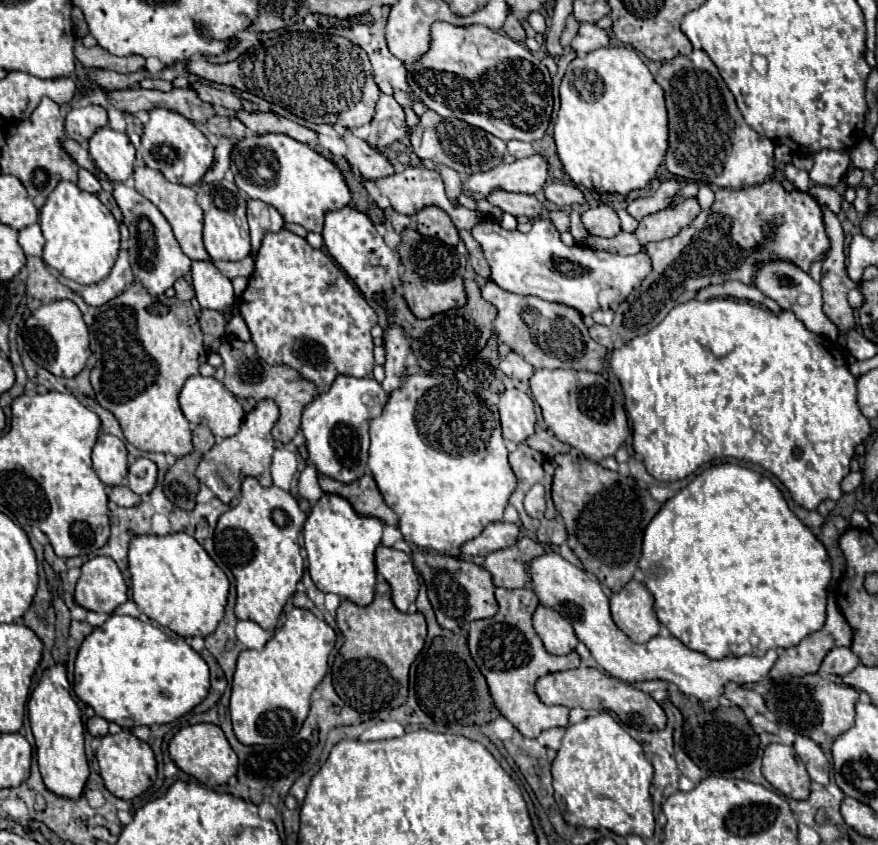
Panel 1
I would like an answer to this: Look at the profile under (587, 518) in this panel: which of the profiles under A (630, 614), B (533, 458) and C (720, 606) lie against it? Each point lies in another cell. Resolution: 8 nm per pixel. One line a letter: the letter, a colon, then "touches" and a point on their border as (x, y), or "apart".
A: touches (622, 587)
B: touches (550, 489)
C: touches (643, 536)

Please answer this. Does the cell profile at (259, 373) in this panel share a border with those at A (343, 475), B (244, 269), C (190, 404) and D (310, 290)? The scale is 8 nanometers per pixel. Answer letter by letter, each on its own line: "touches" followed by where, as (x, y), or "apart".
A: touches (301, 414)
B: apart
C: touches (229, 390)
D: touches (285, 365)

